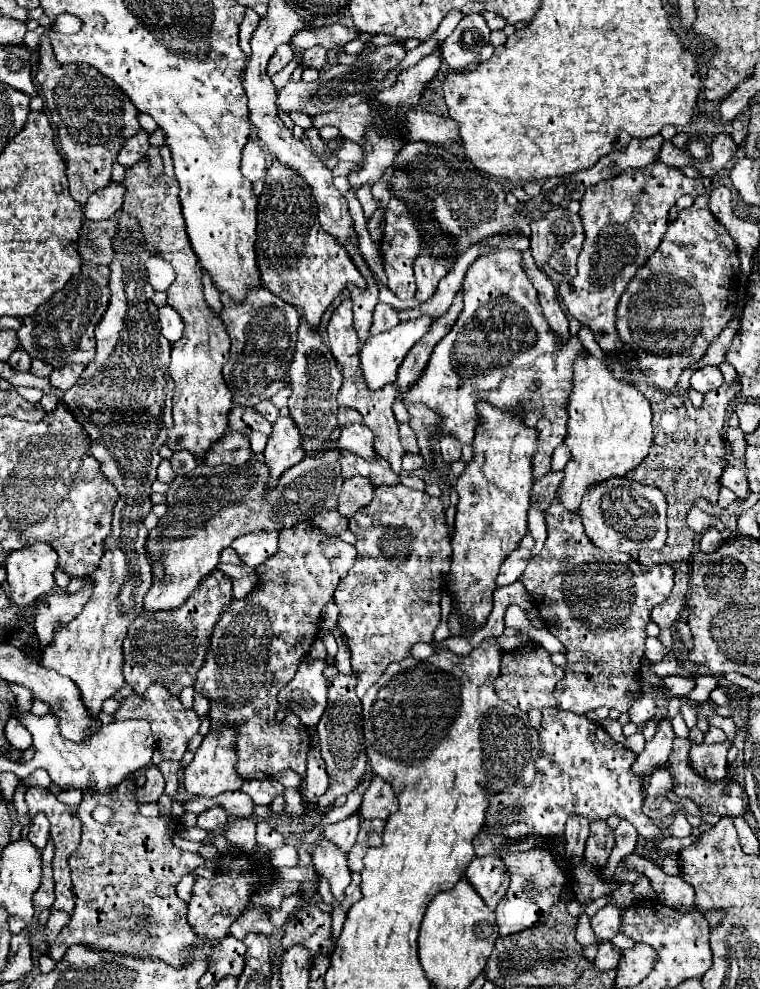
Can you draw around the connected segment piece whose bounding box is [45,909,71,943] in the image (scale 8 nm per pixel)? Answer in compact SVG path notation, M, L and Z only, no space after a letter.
M51 909L51 917L49 917L49 921L47 921L47 925L45 925L45 935L47 935L47 941L51 943L51 941L57 941L57 937L59 937L59 933L67 927L67 923L69 923L69 913L61 913L61 911L57 911L57 909Z

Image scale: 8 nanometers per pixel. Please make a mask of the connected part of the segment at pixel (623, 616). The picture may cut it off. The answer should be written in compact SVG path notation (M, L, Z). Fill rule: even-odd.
M559 497L553 499L551 507L545 513L547 517L547 541L543 551L533 557L521 575L521 583L531 593L533 603L545 621L545 627L567 647L567 669L565 679L557 685L557 703L559 709L573 713L587 713L599 707L617 707L621 713L631 707L633 701L625 699L627 691L639 691L639 667L645 651L645 625L651 621L649 613L655 605L663 603L675 579L675 569L669 563L651 563L643 565L633 559L629 553L613 551L607 553L595 547L587 537L579 513L561 507Z

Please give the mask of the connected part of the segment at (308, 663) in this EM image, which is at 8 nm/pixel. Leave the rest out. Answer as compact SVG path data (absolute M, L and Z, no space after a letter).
M307 655L295 677L279 691L281 707L293 711L307 727L315 727L327 705L327 679L323 677L325 661Z

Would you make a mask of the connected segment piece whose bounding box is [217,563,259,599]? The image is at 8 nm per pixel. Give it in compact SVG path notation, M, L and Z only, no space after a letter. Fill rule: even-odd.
M219 563L217 565L225 575L231 577L233 581L233 595L235 599L245 599L249 593L253 593L259 585L259 575L249 567L249 565L227 565Z

